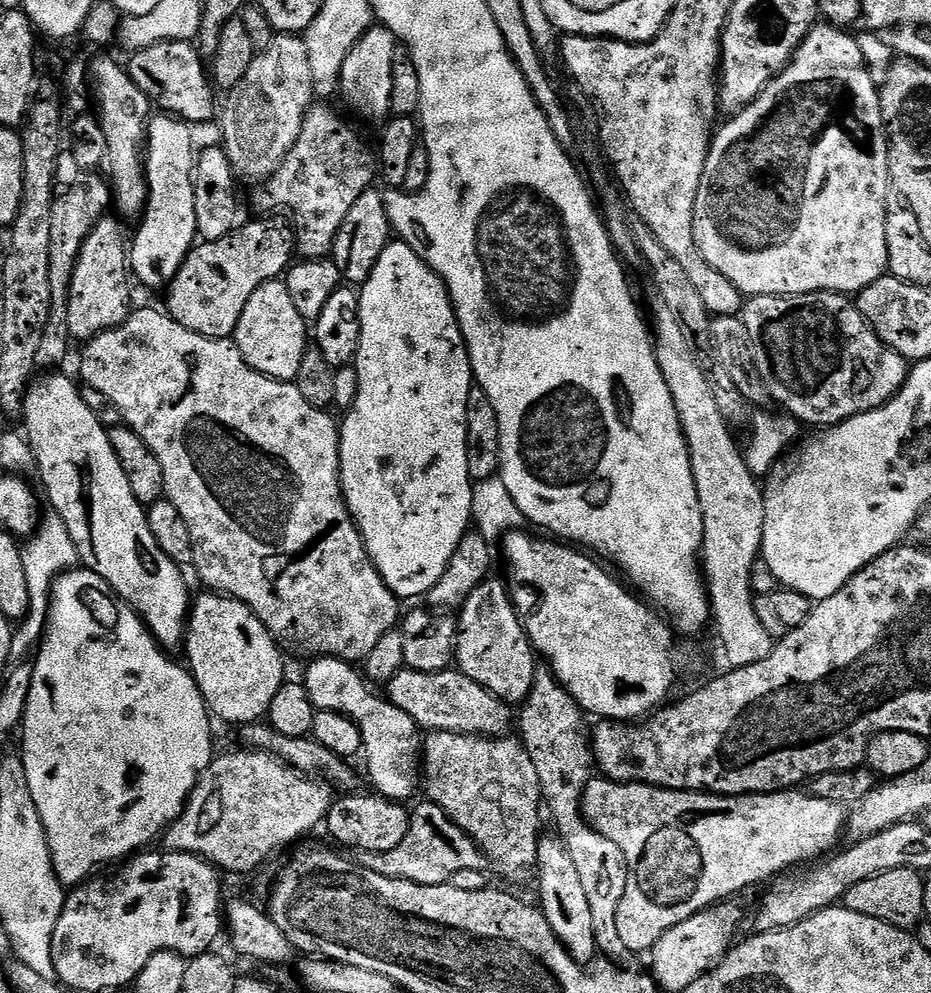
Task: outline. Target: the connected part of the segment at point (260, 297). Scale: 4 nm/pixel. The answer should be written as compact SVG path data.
M277 278L268 280L254 294L250 294L250 302L246 302L246 310L242 310L242 318L238 322L234 333L234 339L240 352L244 355L244 361L252 368L257 368L262 374L274 377L275 380L295 381L300 367L304 361L304 356L310 347L310 324L304 319L298 306L294 304L294 298L287 283L283 279Z

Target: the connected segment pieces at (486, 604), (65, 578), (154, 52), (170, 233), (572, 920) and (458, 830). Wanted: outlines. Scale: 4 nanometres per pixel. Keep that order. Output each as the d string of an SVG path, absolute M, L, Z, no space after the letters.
M489 578L482 581L463 604L464 609L458 612L460 633L456 643L459 671L507 701L527 701L538 679L537 653L533 637L520 621L520 612L512 601L511 590L502 581Z
M77 566L56 579L50 593L50 607L46 613L46 635L35 653L32 689L28 695L28 705L24 707L22 733L24 732L24 765L27 768L28 785L40 816L44 820L44 833L48 836L48 845L52 851L52 864L61 884L75 886L83 884L93 875L99 864L108 864L111 860L123 861L161 839L164 833L184 814L188 798L195 790L200 775L211 766L212 720L210 705L204 699L195 676L183 663L175 664L169 653L158 643L139 611L99 571Z
M164 40L137 51L130 72L141 91L152 94L157 87L173 104L173 111L187 116L194 124L210 119L214 114L214 90L210 72L204 66L203 53L189 40Z
M169 114L153 115L146 130L145 175L148 178L149 198L141 219L141 226L130 246L130 266L146 282L171 281L182 262L188 257L198 240L197 196L195 174L199 164L198 148L192 132L193 125L181 117Z
M545 839L540 845L539 863L544 863L541 868L540 876L540 900L542 910L550 920L552 928L555 929L556 935L563 941L565 948L581 962L588 962L592 955L597 955L598 947L596 945L596 936L594 928L593 907L590 904L591 892L588 884L584 881L584 875L578 872L578 866L575 864L575 858L569 854L568 845L563 839L558 840Z
M427 803L418 805L416 812L414 808L406 838L379 857L379 867L393 877L412 880L415 884L447 884L459 872L478 867L482 852L476 840L464 831L444 805Z

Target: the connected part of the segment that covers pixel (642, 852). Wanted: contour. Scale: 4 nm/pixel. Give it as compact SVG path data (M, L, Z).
M592 778L584 792L583 809L587 819L593 824L595 829L602 830L606 835L619 841L634 857L634 882L628 888L628 893L620 902L619 924L622 938L625 939L626 946L633 952L647 953L678 922L686 922L694 914L701 912L703 908L710 908L713 904L727 901L735 892L740 892L743 888L748 888L751 884L760 884L771 881L779 874L785 873L802 860L811 861L813 858L829 853L835 849L836 843L840 840L844 828L846 832L846 810L845 805L839 800L830 796L813 794L811 791L800 792L804 790L777 790L775 792L749 792L747 794L725 794L720 790L685 790L683 788L667 788L645 782L621 782L613 778Z

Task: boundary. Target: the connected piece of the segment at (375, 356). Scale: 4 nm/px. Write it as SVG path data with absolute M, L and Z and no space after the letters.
M389 242L378 258L378 266L368 275L360 292L360 389L356 392L356 401L348 412L348 417L341 425L341 483L345 488L345 499L353 512L357 524L364 535L368 552L376 563L376 568L397 597L424 596L435 584L443 581L444 574L451 564L462 538L473 523L472 497L474 481L468 461L468 410L474 399L474 361L468 352L468 343L464 340L464 331L460 328L460 319L452 303L449 286L428 262L408 244Z

